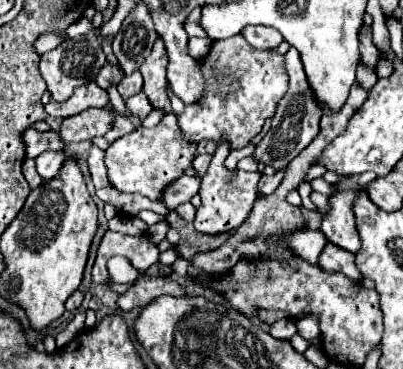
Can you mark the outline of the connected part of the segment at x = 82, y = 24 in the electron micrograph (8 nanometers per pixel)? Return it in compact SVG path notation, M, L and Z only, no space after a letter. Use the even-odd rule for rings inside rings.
M80 17L78 21L74 21L68 29L66 29L66 37L76 37L76 35L82 35L82 33L96 33L96 29L92 27L92 21L88 21L86 17Z

